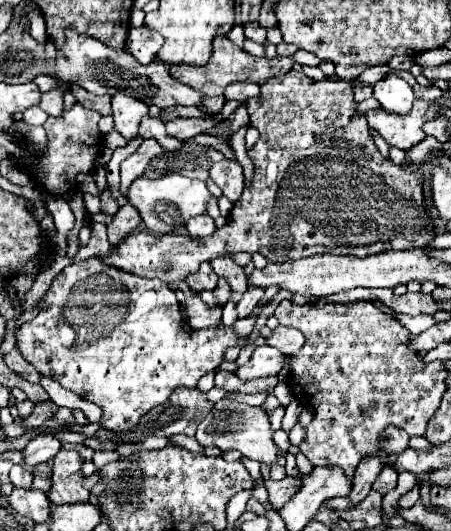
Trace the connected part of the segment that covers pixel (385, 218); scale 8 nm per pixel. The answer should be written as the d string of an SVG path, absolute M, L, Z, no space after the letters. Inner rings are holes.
M288 71L282 77L274 77L262 85L258 99L246 101L250 113L250 125L260 131L258 143L248 151L254 163L254 179L246 185L248 197L234 203L224 227L216 229L210 237L188 235L154 235L132 233L108 257L102 257L108 265L134 273L146 279L160 279L168 285L184 281L186 275L196 273L200 263L212 261L222 255L240 251L262 253L272 263L304 259L310 255L356 255L366 257L390 249L414 249L428 247L434 241L434 221L426 211L422 173L410 165L394 165L382 157L372 141L370 127L364 115L356 111L350 81L342 79L308 79L302 71ZM288 237L288 245L284 245Z

